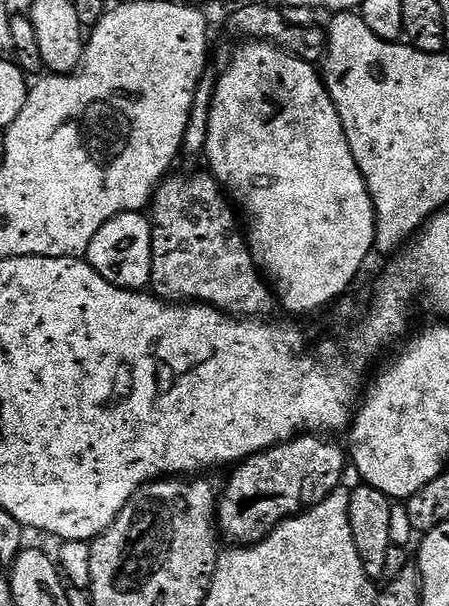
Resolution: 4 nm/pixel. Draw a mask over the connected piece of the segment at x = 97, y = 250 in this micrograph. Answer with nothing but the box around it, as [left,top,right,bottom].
[85,213,153,291]

